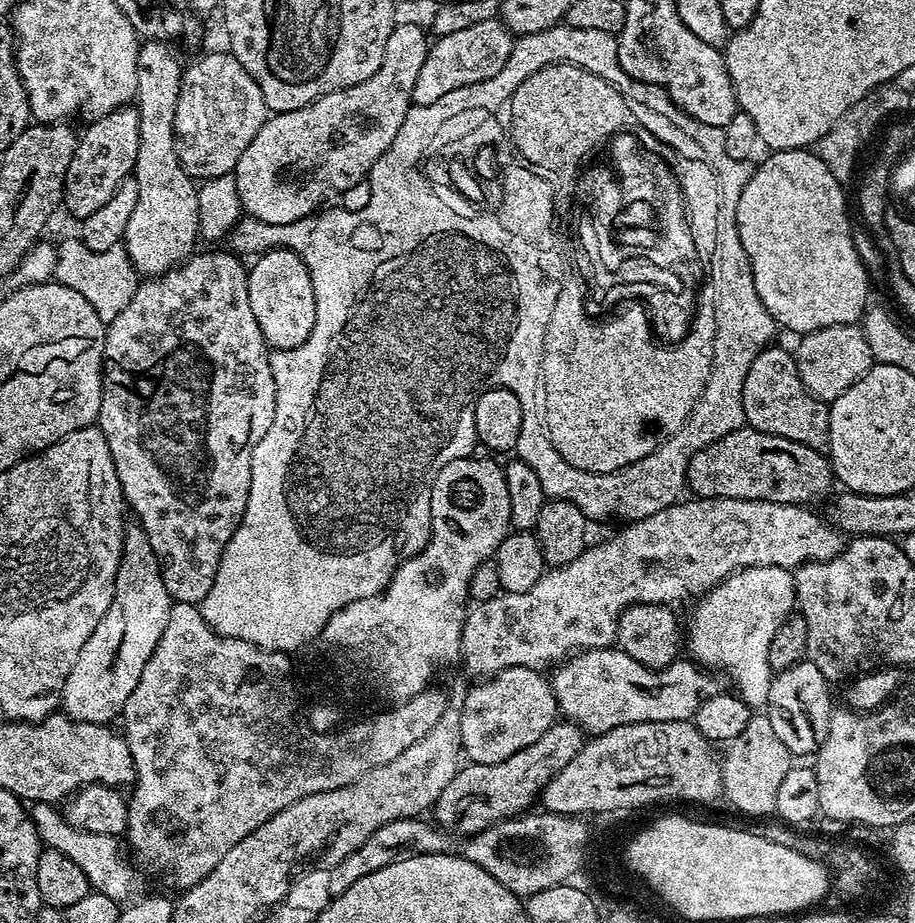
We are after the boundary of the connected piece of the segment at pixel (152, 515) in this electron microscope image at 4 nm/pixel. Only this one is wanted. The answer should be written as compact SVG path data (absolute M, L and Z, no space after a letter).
M197 251L169 272L140 282L137 292L130 298L126 308L107 325L104 334L104 393L98 427L110 446L118 470L118 480L124 491L124 503L131 511L132 508L136 511L135 519L140 527L146 530L146 536L150 538L150 544L154 546L154 554L160 563L166 590L177 604L198 606L204 601L206 594L210 594L210 586L214 586L222 554L246 514L246 502L250 498L254 446L262 442L262 434L270 430L270 422L274 422L276 413L276 387L274 374L270 370L272 358L262 330L258 330L254 310L250 310L248 268L236 252L225 251Z

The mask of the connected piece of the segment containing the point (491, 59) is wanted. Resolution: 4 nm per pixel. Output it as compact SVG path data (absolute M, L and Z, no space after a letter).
M499 19L478 22L478 26L433 39L426 62L422 62L422 70L418 70L418 78L414 81L412 103L430 106L430 102L438 102L438 98L450 94L450 90L474 86L474 82L486 82L486 78L494 78L494 74L506 66L513 43L513 33Z

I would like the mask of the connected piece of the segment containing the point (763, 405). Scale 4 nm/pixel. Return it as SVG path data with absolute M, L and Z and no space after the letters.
M769 346L763 348L750 362L750 370L746 374L746 382L742 382L742 410L747 427L758 430L762 434L774 434L778 438L790 438L790 442L798 442L802 446L827 449L830 438L829 405L823 400L814 398L806 386L802 386L802 378L798 378L796 357L784 348Z

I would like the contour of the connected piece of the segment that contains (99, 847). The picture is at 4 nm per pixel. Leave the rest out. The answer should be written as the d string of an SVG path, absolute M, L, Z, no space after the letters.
M33 803L30 815L36 827L36 833L40 835L41 845L58 850L62 854L66 854L66 858L77 863L82 869L82 874L86 874L89 885L95 891L117 902L129 899L127 896L136 888L137 869L127 855L124 857L120 853L121 841L117 837L90 834L90 830L78 830L64 817L63 811L56 804Z

